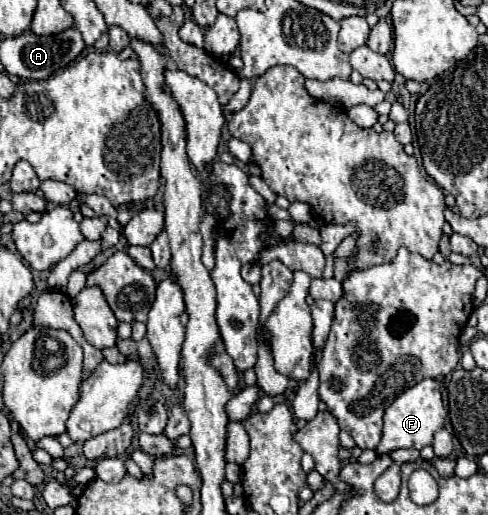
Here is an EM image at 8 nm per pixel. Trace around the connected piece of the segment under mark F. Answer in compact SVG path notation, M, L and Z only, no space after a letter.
M426 378L418 382L416 386L408 388L404 394L400 394L384 412L384 426L382 426L382 440L376 448L378 454L388 454L396 448L416 448L422 450L424 446L432 444L432 436L436 430L444 426L446 410L442 404L440 386L436 380Z

